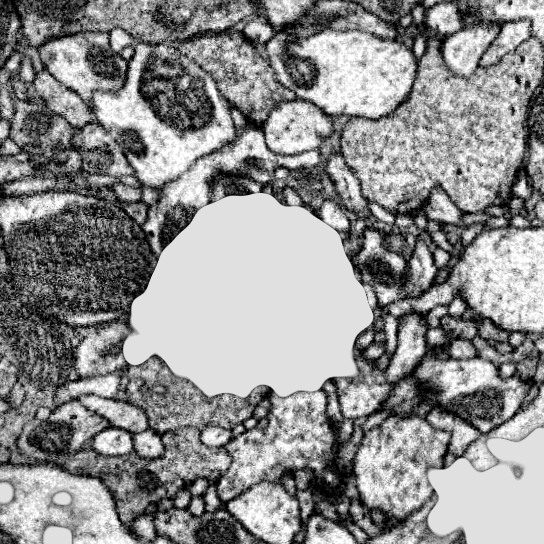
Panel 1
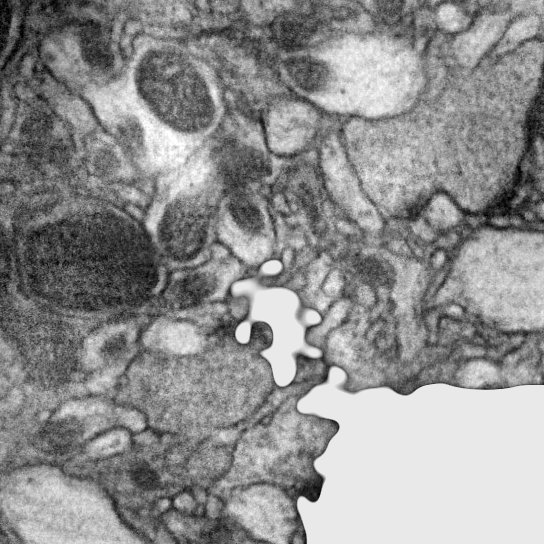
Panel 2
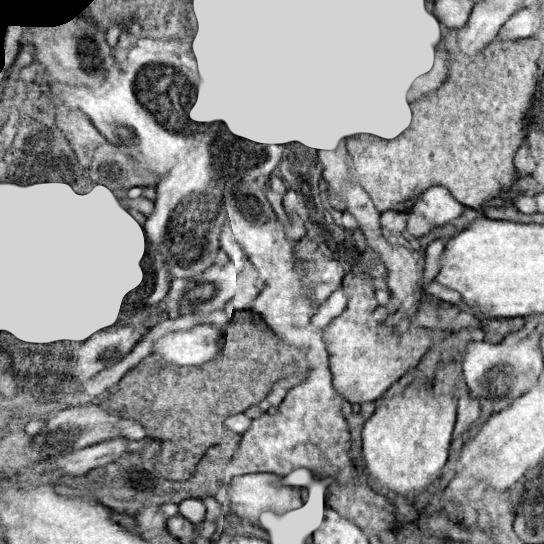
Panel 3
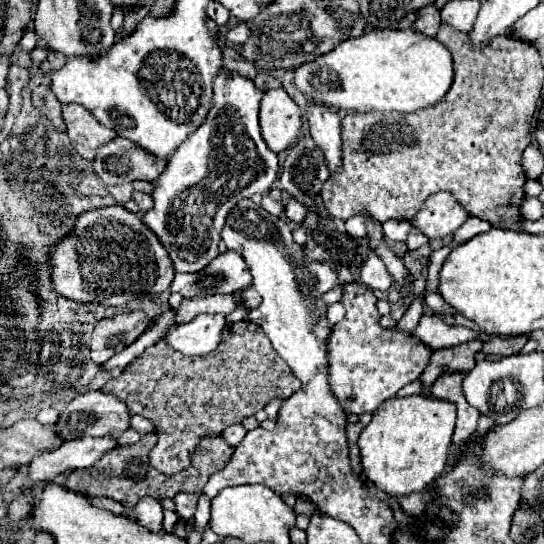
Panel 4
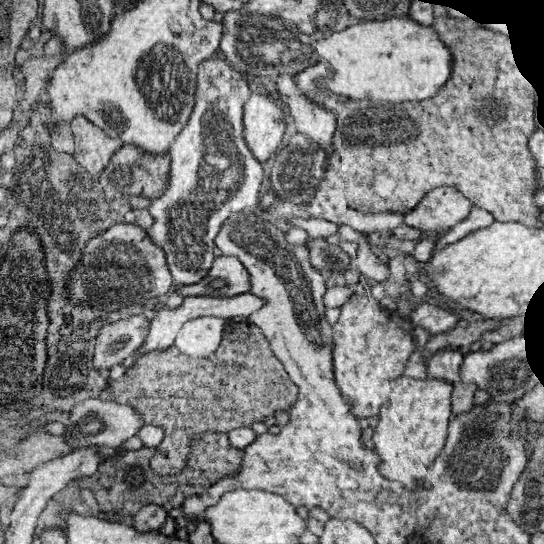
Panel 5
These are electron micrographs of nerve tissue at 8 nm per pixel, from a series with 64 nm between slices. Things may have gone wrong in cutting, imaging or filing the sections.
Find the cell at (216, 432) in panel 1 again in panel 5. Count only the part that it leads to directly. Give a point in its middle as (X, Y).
(240, 438)

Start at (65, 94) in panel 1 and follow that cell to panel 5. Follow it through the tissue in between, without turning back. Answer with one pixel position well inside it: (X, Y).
(91, 148)

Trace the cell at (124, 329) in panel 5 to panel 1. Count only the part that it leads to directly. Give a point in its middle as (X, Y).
(111, 350)

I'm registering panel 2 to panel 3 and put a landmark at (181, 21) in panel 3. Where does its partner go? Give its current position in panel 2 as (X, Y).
(188, 8)

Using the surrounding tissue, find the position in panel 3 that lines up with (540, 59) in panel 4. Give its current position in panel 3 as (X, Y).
(534, 57)

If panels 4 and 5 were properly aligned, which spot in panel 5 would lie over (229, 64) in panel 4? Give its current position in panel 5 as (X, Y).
(218, 61)

